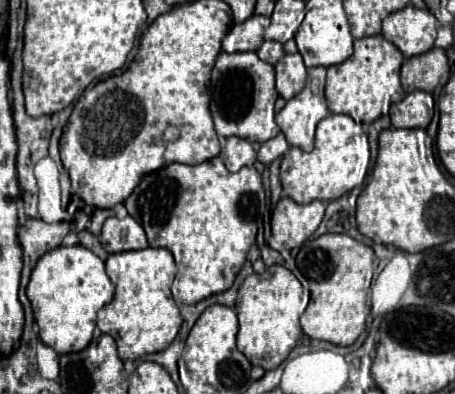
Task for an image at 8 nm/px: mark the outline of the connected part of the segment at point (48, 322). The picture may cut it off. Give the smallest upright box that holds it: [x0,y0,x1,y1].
[26,244,114,354]

